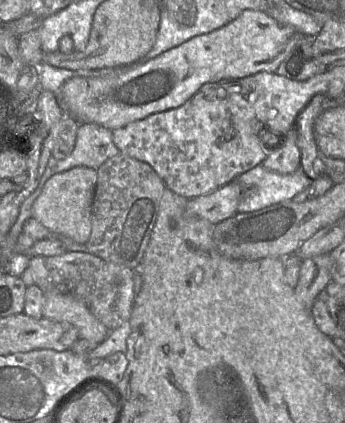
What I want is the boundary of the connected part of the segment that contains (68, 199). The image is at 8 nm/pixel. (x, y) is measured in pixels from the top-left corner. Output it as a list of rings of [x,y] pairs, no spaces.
[[[74,167],[53,175],[34,202],[32,217],[55,236],[68,237],[79,244],[86,244],[92,231],[91,211],[96,182],[96,170],[88,167]]]

